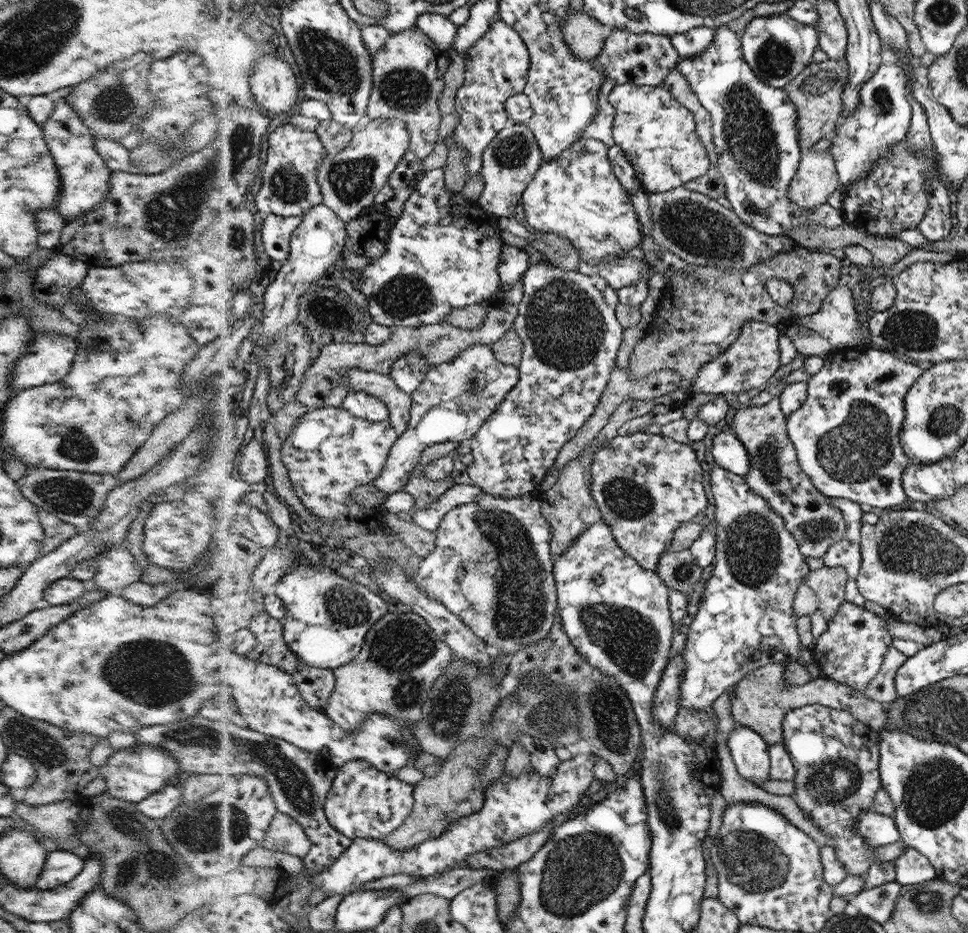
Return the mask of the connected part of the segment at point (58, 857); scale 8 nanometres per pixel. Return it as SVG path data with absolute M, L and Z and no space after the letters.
M61 849L50 851L47 854L45 868L35 886L40 890L52 890L65 885L83 869L84 863L83 853L72 853Z

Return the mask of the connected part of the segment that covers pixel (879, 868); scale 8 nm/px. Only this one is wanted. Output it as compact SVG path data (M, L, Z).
M807 704L790 711L784 719L783 745L791 754L797 770L796 777L792 780L796 784L796 791L792 795L793 801L815 825L835 840L832 848L838 856L840 870L844 870L846 876L858 875L865 880L865 887L861 892L894 882L898 878L894 861L888 863L876 861L876 847L870 847L865 838L855 830L859 816L865 810L872 808L875 796L883 786L882 778L879 776L879 732L858 722L852 714L844 710L820 704Z

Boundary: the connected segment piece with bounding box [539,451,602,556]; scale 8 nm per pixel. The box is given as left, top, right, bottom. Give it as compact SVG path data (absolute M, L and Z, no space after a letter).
M584 451L573 461L567 462L561 468L556 484L548 491L539 493L543 504L541 509L543 517L551 524L554 534L551 538L551 553L554 556L561 555L572 541L582 534L592 524L602 521L602 512L598 508L591 493L591 464L594 459L594 452Z

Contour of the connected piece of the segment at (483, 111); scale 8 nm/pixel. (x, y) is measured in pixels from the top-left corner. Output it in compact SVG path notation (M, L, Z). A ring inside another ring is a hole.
M496 21L491 24L484 37L480 38L470 47L467 52L467 79L464 86L457 94L457 109L460 114L461 123L454 134L459 145L468 149L468 174L469 178L482 168L484 149L498 136L504 127L508 126L510 116L506 109L506 102L511 96L522 93L527 84L530 68L529 52L523 38L519 36L511 25L504 21Z

